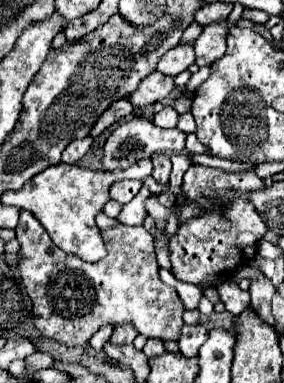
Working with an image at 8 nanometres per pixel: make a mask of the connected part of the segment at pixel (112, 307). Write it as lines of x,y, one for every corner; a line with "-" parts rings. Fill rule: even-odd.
20,209
20,223
16,227
20,249
20,277
32,299
32,323
36,329
62,345
86,345
90,337
104,325
130,323
146,339
180,339
184,325
184,303
178,293
160,281
160,267
152,245
152,235
142,227
118,225
102,231
108,255
96,263
84,263
52,245
52,239
40,221

